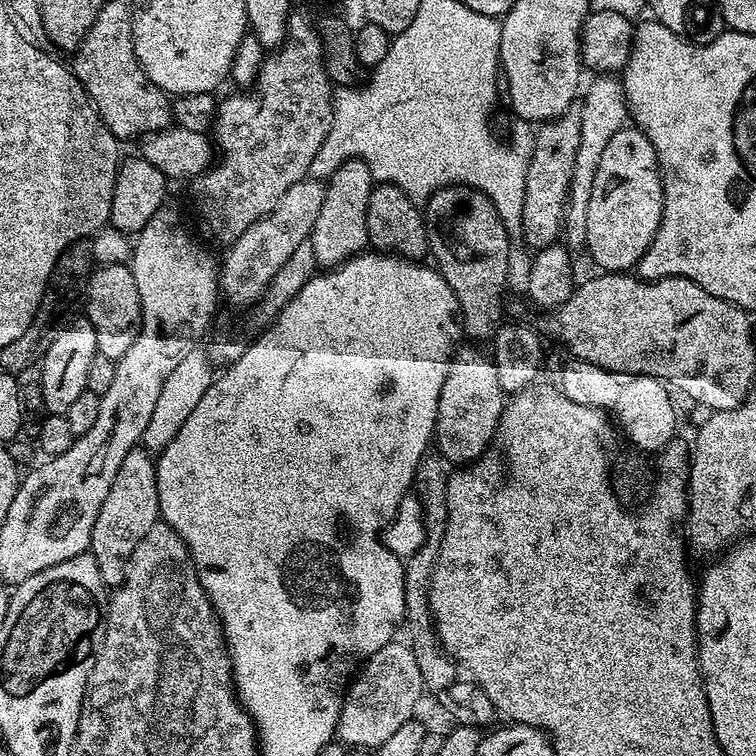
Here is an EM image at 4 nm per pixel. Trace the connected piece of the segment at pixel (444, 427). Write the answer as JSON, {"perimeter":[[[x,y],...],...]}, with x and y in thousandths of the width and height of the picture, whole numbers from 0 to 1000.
{"perimeter":[[[614,460],[610,466],[607,462],[595,478],[595,491],[585,511],[585,521],[579,526],[574,593],[598,616],[618,616],[647,597],[656,575],[656,566],[661,561],[661,550],[667,546],[669,524],[661,517],[652,478],[642,467],[640,471],[624,460]]]}

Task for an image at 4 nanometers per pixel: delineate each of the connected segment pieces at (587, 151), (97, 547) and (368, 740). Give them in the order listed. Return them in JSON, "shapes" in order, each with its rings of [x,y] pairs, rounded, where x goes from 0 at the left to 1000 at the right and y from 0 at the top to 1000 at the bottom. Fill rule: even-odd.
{"shapes":[[[[788,98],[771,118],[772,139],[767,143],[767,187],[759,209],[759,230],[751,247],[751,269],[746,272],[743,317],[753,329],[771,329],[775,324],[775,282],[780,274],[780,255],[786,251],[786,230],[791,230],[791,214],[796,214],[796,198],[802,198],[807,183],[832,163],[831,136],[825,128],[825,112],[813,99]]],[[[181,590],[167,601],[167,606],[161,606],[151,643],[146,643],[146,653],[140,653],[140,664],[135,664],[130,685],[124,685],[119,734],[127,739],[130,759],[135,759],[135,770],[144,779],[152,780],[163,770],[177,722],[188,717],[198,696],[208,693],[212,687],[206,610],[189,591]]],[[[521,844],[500,865],[495,865],[483,873],[479,882],[470,890],[468,898],[462,903],[455,917],[455,933],[447,950],[444,974],[448,983],[462,991],[488,989],[496,992],[511,981],[511,976],[517,976],[525,966],[540,952],[546,951],[550,930],[556,926],[556,915],[562,914],[558,902],[558,892],[553,886],[553,876],[548,870],[544,856],[538,851],[528,852],[528,845]]]]}

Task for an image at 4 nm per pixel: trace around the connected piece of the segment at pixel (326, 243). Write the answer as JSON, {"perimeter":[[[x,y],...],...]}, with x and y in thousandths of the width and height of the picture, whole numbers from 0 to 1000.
{"perimeter":[[[456,212],[444,228],[433,234],[426,278],[421,278],[421,294],[415,294],[410,313],[415,341],[425,356],[442,354],[456,344],[475,339],[488,327],[484,272],[489,267],[493,247],[492,224],[487,212]]]}

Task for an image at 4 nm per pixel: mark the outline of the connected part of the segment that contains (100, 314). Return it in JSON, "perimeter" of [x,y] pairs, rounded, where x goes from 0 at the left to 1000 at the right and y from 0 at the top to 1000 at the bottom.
{"perimeter":[[[168,348],[131,351],[116,366],[114,385],[114,422],[127,434],[127,464],[144,479],[152,479],[177,458],[177,447],[185,440],[188,399],[183,394],[183,377]]]}

